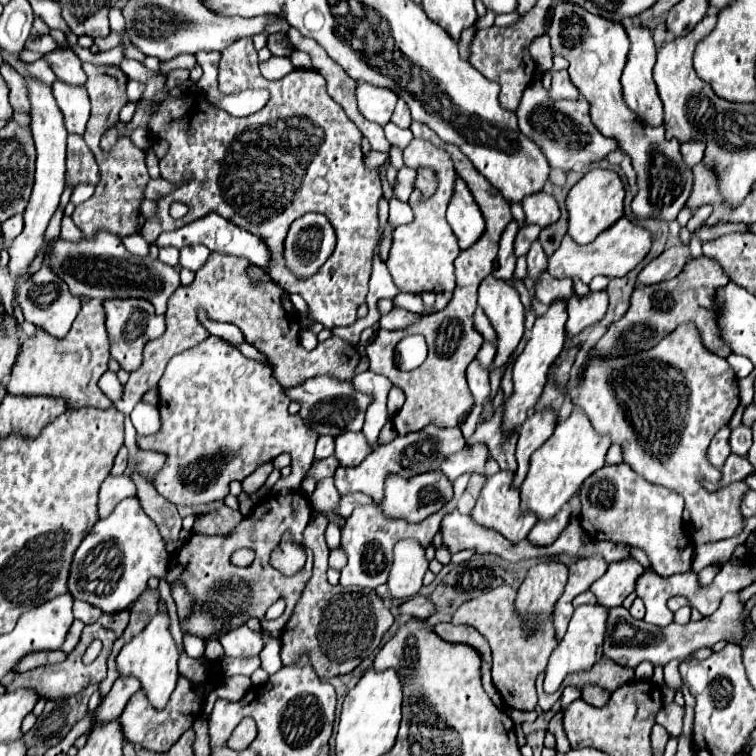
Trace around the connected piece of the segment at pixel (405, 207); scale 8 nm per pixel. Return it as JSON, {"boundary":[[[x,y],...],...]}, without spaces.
{"boundary":[[[397,198],[391,200],[389,204],[389,222],[393,228],[401,226],[401,224],[409,224],[413,220],[413,210],[409,204],[403,204],[399,202]]]}

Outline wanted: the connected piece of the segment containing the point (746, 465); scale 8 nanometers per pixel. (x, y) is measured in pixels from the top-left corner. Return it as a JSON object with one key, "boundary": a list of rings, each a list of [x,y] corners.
{"boundary":[[[731,454],[728,456],[727,462],[723,464],[723,470],[721,470],[721,482],[719,484],[703,484],[709,492],[715,492],[715,490],[721,490],[733,482],[741,482],[745,480],[749,474],[753,474],[753,466],[751,462],[745,458],[745,456],[737,456],[737,454]]]}

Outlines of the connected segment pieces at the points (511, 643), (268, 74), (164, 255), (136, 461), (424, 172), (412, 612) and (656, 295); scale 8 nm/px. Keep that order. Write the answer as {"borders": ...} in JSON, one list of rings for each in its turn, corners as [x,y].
{"borders":[[[[499,586],[481,593],[477,598],[463,602],[457,612],[453,614],[453,624],[467,624],[473,626],[479,634],[483,634],[491,646],[493,654],[493,684],[499,690],[503,702],[515,710],[535,710],[537,706],[537,692],[535,692],[535,678],[539,672],[545,670],[547,658],[551,656],[553,648],[557,646],[555,628],[551,624],[551,616],[537,622],[533,630],[527,632],[527,620],[515,610],[515,590],[511,586]]],[[[271,56],[267,62],[261,62],[259,68],[261,68],[261,74],[269,80],[283,78],[285,74],[289,74],[293,70],[289,58],[277,58],[277,56]]],[[[175,247],[160,248],[158,258],[164,264],[176,267],[179,265],[179,250]]],[[[125,418],[125,446],[129,448],[129,468],[125,470],[125,474],[131,474],[131,468],[139,470],[149,482],[153,480],[155,472],[161,470],[163,466],[163,454],[159,452],[151,452],[151,450],[141,450],[137,444],[135,444],[135,438],[137,438],[137,432],[133,428],[133,424],[129,422],[129,418]]],[[[417,168],[415,188],[421,190],[423,198],[429,198],[431,194],[435,194],[435,188],[437,188],[437,176],[435,176],[435,170],[431,170],[431,168]]],[[[415,596],[415,598],[407,600],[405,604],[401,604],[399,606],[399,612],[401,614],[407,614],[407,616],[415,616],[415,618],[425,620],[425,618],[429,618],[429,616],[435,614],[435,606],[433,606],[433,602],[429,598]]],[[[701,256],[691,258],[677,278],[671,278],[661,284],[639,286],[631,296],[631,306],[627,314],[609,326],[605,336],[593,348],[591,356],[627,356],[629,348],[649,350],[655,344],[659,344],[667,334],[671,334],[679,324],[695,322],[701,330],[703,344],[717,356],[727,358],[731,354],[731,348],[727,348],[727,342],[721,338],[717,324],[719,308],[715,302],[715,292],[723,288],[727,282],[729,276],[723,272],[717,260]]]]}

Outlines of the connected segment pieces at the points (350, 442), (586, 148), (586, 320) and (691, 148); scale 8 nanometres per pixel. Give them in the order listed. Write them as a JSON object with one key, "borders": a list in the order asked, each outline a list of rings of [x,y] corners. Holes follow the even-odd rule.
{"borders":[[[[347,432],[335,438],[335,456],[339,458],[341,466],[357,466],[371,452],[373,452],[373,446],[367,442],[363,434]]],[[[533,82],[523,92],[517,118],[519,118],[519,130],[541,146],[551,168],[559,168],[563,172],[573,170],[577,164],[583,166],[583,164],[603,160],[609,152],[617,150],[617,142],[613,138],[605,138],[603,134],[599,134],[597,128],[593,126],[589,118],[589,104],[585,98],[555,102],[549,98],[541,82]],[[585,136],[587,136],[587,142],[585,142]]],[[[589,292],[585,296],[571,296],[567,300],[567,312],[569,312],[569,320],[567,320],[567,336],[575,336],[579,334],[583,328],[599,322],[605,312],[607,312],[607,292]]],[[[689,140],[689,142],[681,144],[681,154],[689,168],[693,168],[697,162],[703,160],[703,152],[705,152],[703,140]]]]}

